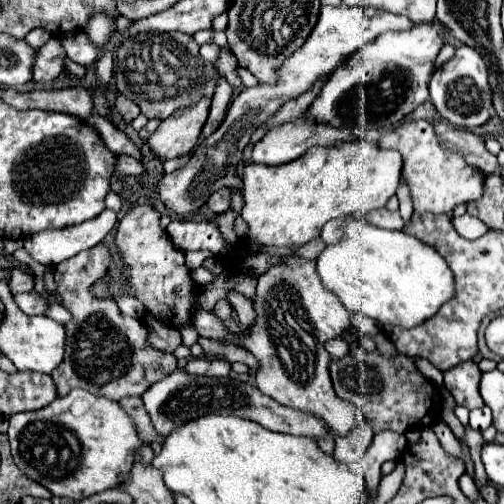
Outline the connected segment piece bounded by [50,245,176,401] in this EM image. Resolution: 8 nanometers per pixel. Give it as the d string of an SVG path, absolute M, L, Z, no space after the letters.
M96 245L52 269L62 295L62 305L74 315L74 319L66 323L68 341L64 361L50 373L60 397L74 387L82 387L92 395L114 401L128 395L140 397L154 383L176 371L176 357L172 353L162 353L148 347L146 325L142 321L124 315L110 299L92 297L90 285L106 275L108 263L110 253L106 245Z

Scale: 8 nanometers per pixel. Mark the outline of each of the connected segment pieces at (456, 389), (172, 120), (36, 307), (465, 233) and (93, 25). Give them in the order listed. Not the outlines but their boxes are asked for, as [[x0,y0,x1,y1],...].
[[444,361,484,409],[146,101,210,161],[14,291,50,315],[452,213,488,239],[86,15,116,47]]

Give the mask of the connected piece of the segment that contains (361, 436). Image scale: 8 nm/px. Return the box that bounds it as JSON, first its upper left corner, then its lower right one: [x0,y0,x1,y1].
[334,423,372,469]

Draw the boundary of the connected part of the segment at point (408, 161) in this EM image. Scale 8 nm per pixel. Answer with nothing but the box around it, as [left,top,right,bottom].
[378,121,484,213]

